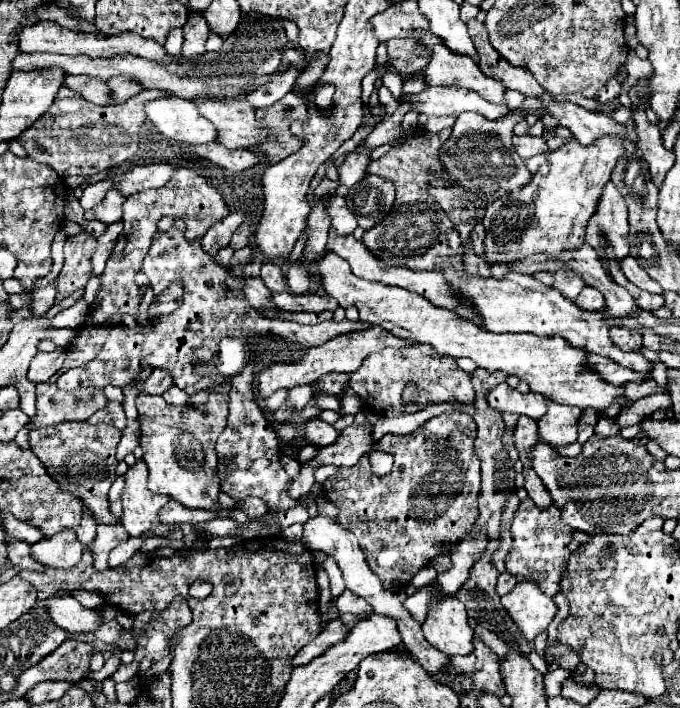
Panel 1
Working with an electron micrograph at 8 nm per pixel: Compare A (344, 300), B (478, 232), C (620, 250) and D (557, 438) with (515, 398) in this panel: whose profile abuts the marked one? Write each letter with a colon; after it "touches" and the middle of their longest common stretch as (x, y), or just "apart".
A: touches (539, 393)
B: apart
C: apart
D: touches (545, 411)

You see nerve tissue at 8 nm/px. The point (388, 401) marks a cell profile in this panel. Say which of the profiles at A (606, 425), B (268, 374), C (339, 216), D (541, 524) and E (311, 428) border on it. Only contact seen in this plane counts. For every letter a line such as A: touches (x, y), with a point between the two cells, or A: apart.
A: apart
B: touches (380, 350)
C: apart
D: apart
E: apart

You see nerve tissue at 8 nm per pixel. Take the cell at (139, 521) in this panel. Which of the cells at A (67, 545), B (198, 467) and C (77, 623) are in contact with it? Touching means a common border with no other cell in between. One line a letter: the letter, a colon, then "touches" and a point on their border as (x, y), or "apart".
A: apart
B: touches (147, 481)
C: apart

